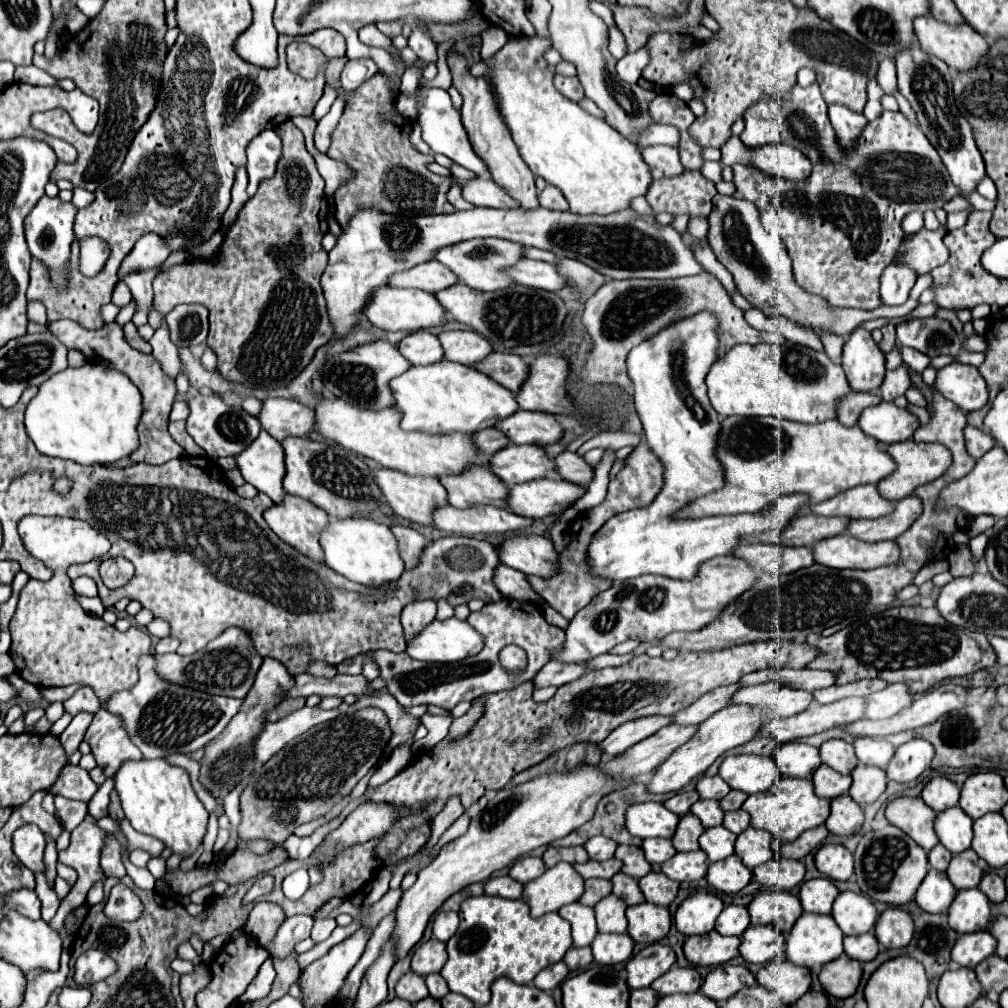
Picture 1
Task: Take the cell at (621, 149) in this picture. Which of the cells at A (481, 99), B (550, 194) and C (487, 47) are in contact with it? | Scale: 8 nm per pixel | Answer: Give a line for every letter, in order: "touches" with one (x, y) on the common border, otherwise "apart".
A: touches (508, 127)
B: touches (562, 194)
C: touches (499, 49)

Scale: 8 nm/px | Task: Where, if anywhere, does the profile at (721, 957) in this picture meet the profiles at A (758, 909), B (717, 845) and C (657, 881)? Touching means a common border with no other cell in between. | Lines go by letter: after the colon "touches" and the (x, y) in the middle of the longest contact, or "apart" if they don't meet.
A: apart
B: apart
C: apart

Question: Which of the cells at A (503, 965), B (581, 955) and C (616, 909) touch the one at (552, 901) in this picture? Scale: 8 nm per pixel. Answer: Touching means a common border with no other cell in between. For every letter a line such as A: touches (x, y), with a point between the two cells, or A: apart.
A: touches (529, 910)
B: apart
C: apart

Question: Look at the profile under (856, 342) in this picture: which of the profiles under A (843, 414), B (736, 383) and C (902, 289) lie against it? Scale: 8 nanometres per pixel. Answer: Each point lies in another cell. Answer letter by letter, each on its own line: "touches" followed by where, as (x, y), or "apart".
A: touches (865, 391)
B: touches (846, 376)
C: apart

